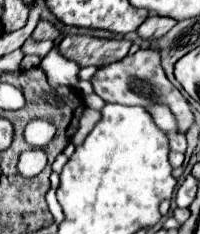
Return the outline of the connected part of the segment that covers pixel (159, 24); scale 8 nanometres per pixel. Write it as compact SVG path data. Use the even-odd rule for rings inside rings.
M148 16L144 20L144 24L138 28L138 34L146 40L152 40L152 38L160 38L164 36L166 32L172 30L172 26L176 24L176 20L172 18L162 18L162 16Z

